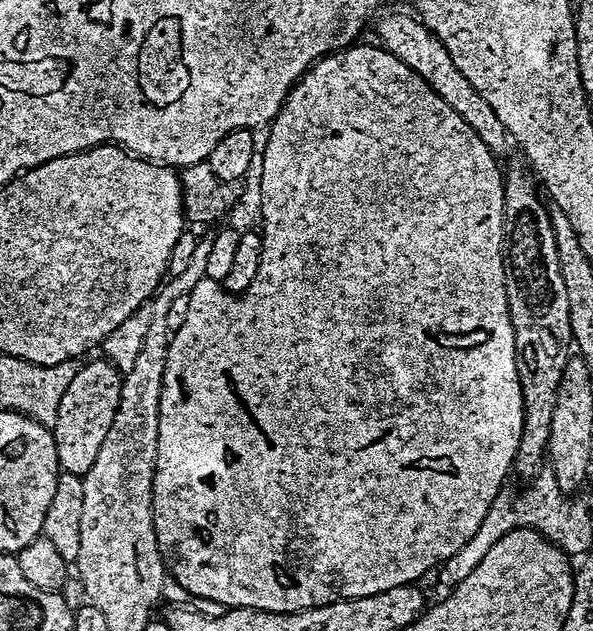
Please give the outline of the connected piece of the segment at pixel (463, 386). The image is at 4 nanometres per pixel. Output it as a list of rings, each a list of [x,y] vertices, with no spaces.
[[[356,43],[356,44],[354,44],[354,45],[348,45],[348,46],[347,46],[347,48],[346,48],[346,49],[341,49],[341,50],[339,50],[339,52],[338,52],[338,53],[330,53],[330,54],[329,54],[329,56],[328,56],[328,57],[323,57],[323,58],[322,58],[322,59],[320,59],[320,60],[319,60],[319,61],[316,61],[316,62],[315,62],[315,64],[314,64],[314,65],[312,65],[312,66],[311,66],[311,68],[310,68],[310,69],[308,69],[308,70],[307,70],[307,72],[306,72],[306,73],[304,73],[304,74],[303,74],[303,76],[302,76],[302,77],[300,77],[300,78],[299,78],[299,82],[298,82],[298,83],[296,83],[296,84],[295,84],[295,86],[294,86],[294,87],[292,87],[292,88],[291,88],[291,89],[290,89],[290,90],[289,90],[289,92],[287,92],[287,98],[286,98],[286,99],[284,99],[284,101],[283,101],[283,107],[282,107],[282,109],[280,109],[280,110],[279,110],[279,113],[278,113],[278,114],[277,114],[277,116],[276,116],[276,117],[274,117],[274,119],[272,119],[272,121],[271,121],[271,122],[270,122],[270,123],[269,123],[269,128],[268,128],[268,129],[267,129],[267,130],[266,130],[266,132],[267,132],[267,131],[268,131],[268,133],[267,133],[267,142],[265,142],[265,143],[264,143],[264,145],[263,145],[263,142],[262,142],[262,145],[261,145],[261,160],[260,160],[260,161],[259,161],[259,162],[258,162],[258,165],[257,165],[257,173],[258,173],[258,169],[259,169],[259,213],[260,213],[260,215],[261,215],[261,216],[263,216],[263,229],[262,229],[262,228],[261,228],[261,240],[260,240],[260,243],[259,243],[259,266],[258,266],[258,267],[257,267],[257,275],[256,275],[256,276],[255,276],[255,278],[254,278],[254,279],[253,279],[253,283],[249,283],[249,287],[248,287],[248,288],[247,288],[247,289],[244,289],[244,290],[243,290],[243,292],[242,292],[242,293],[240,293],[240,294],[238,294],[238,295],[232,295],[232,294],[230,294],[230,293],[228,293],[228,292],[226,292],[226,291],[225,291],[225,290],[224,290],[224,288],[223,288],[223,286],[222,286],[222,284],[219,284],[219,283],[216,283],[216,282],[214,282],[214,281],[209,281],[209,280],[203,280],[203,281],[201,281],[201,282],[199,282],[199,283],[198,283],[198,285],[197,285],[197,286],[195,286],[195,287],[193,287],[193,289],[192,289],[192,291],[191,291],[191,293],[190,293],[190,294],[188,294],[188,295],[187,295],[187,296],[186,296],[186,303],[187,303],[187,310],[186,310],[186,311],[185,311],[185,319],[184,319],[184,320],[183,320],[183,322],[182,322],[182,323],[181,323],[181,327],[177,327],[177,328],[176,328],[176,329],[174,329],[174,331],[173,331],[173,332],[172,332],[172,333],[171,333],[171,334],[170,334],[170,341],[169,341],[169,343],[168,343],[168,345],[167,345],[167,358],[166,358],[166,359],[165,359],[165,365],[164,365],[164,373],[163,373],[163,378],[162,378],[162,379],[161,379],[161,383],[160,383],[160,403],[159,403],[159,422],[158,422],[158,423],[157,423],[157,437],[156,437],[156,459],[155,459],[155,470],[154,470],[154,473],[153,473],[153,475],[152,475],[152,497],[151,497],[151,513],[152,513],[152,523],[153,523],[153,525],[154,525],[154,530],[155,530],[155,541],[156,541],[156,550],[157,550],[157,552],[158,552],[158,554],[159,554],[159,556],[160,556],[160,558],[163,558],[163,559],[166,559],[166,561],[165,561],[165,569],[166,569],[166,572],[167,572],[167,569],[168,569],[168,571],[169,571],[169,572],[171,572],[171,573],[172,573],[172,575],[173,575],[173,576],[175,576],[175,581],[176,581],[176,583],[177,583],[177,584],[179,584],[179,585],[180,585],[180,587],[181,587],[181,588],[183,588],[183,589],[184,589],[184,591],[185,591],[185,592],[187,592],[187,593],[192,593],[192,595],[193,595],[193,596],[195,596],[195,597],[200,597],[200,599],[201,599],[201,600],[203,600],[203,601],[212,601],[212,603],[213,603],[213,604],[215,604],[215,605],[219,605],[219,606],[215,606],[215,607],[226,607],[226,608],[227,608],[227,609],[260,609],[260,610],[261,610],[261,611],[265,611],[265,612],[266,612],[266,613],[296,613],[296,612],[297,612],[297,611],[305,611],[305,610],[306,610],[306,609],[316,609],[316,608],[317,608],[317,607],[321,607],[321,606],[322,606],[322,605],[327,605],[327,604],[333,604],[333,603],[334,603],[334,602],[335,602],[335,601],[343,601],[343,600],[353,600],[353,599],[357,599],[357,598],[358,598],[358,597],[363,597],[363,596],[371,596],[371,595],[377,595],[377,594],[378,594],[378,593],[381,593],[381,592],[385,592],[385,591],[389,591],[389,589],[390,589],[390,588],[397,588],[397,587],[401,587],[401,586],[402,586],[402,585],[410,585],[410,584],[412,584],[412,583],[415,583],[415,582],[418,582],[418,580],[419,580],[419,577],[420,577],[420,576],[421,576],[421,575],[425,575],[425,571],[429,571],[429,570],[430,570],[430,569],[435,569],[435,568],[436,568],[436,566],[438,566],[438,565],[439,565],[439,564],[440,564],[440,563],[441,563],[441,562],[443,562],[443,561],[444,561],[444,560],[445,560],[445,559],[449,559],[449,555],[453,555],[453,554],[454,554],[454,553],[456,553],[456,552],[457,552],[457,551],[461,551],[461,547],[465,547],[465,543],[468,543],[468,541],[469,541],[469,539],[471,539],[471,538],[472,538],[472,536],[473,536],[473,533],[474,533],[474,532],[475,532],[475,531],[477,531],[477,527],[479,527],[479,526],[480,526],[480,524],[481,524],[481,521],[482,521],[482,519],[484,519],[484,518],[485,518],[485,515],[486,515],[486,512],[487,512],[487,511],[489,511],[489,507],[490,507],[490,505],[491,505],[491,504],[492,504],[492,503],[493,503],[493,501],[494,501],[494,499],[495,499],[495,497],[496,497],[496,496],[498,496],[498,494],[499,494],[499,493],[500,493],[500,492],[501,492],[501,490],[502,490],[502,489],[503,489],[503,488],[504,488],[504,485],[503,485],[503,480],[505,480],[505,479],[506,479],[506,477],[507,477],[507,472],[509,472],[509,471],[510,471],[510,472],[512,472],[512,469],[513,469],[513,464],[514,464],[514,462],[515,462],[515,455],[516,455],[516,453],[517,453],[517,452],[518,452],[518,438],[517,438],[517,430],[518,430],[518,429],[519,429],[519,428],[520,428],[520,425],[521,425],[521,398],[520,398],[520,396],[519,396],[519,376],[518,376],[518,375],[517,375],[517,371],[516,371],[516,370],[515,370],[515,344],[514,344],[514,343],[513,343],[513,333],[512,333],[512,331],[511,331],[511,320],[510,320],[510,319],[509,319],[509,315],[508,315],[508,314],[507,314],[507,296],[506,296],[506,295],[505,295],[505,291],[504,291],[504,290],[503,290],[503,254],[502,254],[502,252],[501,252],[501,250],[502,250],[502,248],[503,248],[503,197],[502,197],[502,182],[501,182],[501,176],[500,176],[500,177],[499,177],[499,171],[498,171],[498,169],[497,169],[497,168],[496,168],[496,167],[495,167],[495,161],[497,161],[497,157],[496,157],[496,154],[494,154],[494,153],[492,153],[492,152],[491,152],[491,150],[490,150],[490,149],[487,149],[487,148],[486,148],[486,147],[485,147],[485,143],[481,143],[481,139],[477,139],[477,135],[473,135],[473,134],[472,134],[472,133],[469,133],[469,132],[466,132],[466,131],[465,131],[465,130],[464,130],[464,128],[463,128],[463,124],[462,124],[462,123],[461,123],[461,119],[460,119],[460,118],[459,118],[459,116],[458,116],[458,115],[457,115],[457,111],[453,111],[453,110],[452,110],[452,109],[450,109],[450,107],[449,107],[449,106],[448,106],[448,105],[446,105],[446,104],[445,104],[445,102],[443,102],[443,101],[442,101],[442,100],[441,100],[441,98],[440,98],[440,97],[438,97],[438,96],[437,96],[437,94],[435,94],[435,92],[434,92],[434,91],[432,91],[432,90],[431,90],[431,89],[430,89],[430,87],[428,87],[428,86],[427,86],[427,85],[426,85],[426,84],[425,84],[425,82],[424,82],[424,81],[423,81],[423,80],[421,80],[421,79],[420,79],[420,78],[419,78],[419,76],[418,76],[418,75],[417,75],[417,74],[415,74],[415,73],[414,73],[414,72],[413,72],[413,71],[409,71],[409,67],[405,67],[405,63],[401,63],[401,59],[393,59],[393,55],[389,55],[389,54],[388,54],[388,53],[386,53],[386,51],[385,51],[385,50],[384,50],[384,49],[383,49],[383,48],[382,48],[382,47],[380,47],[380,46],[379,46],[379,45],[378,45],[378,44],[375,44],[375,43],[370,43],[370,44],[371,44],[371,45],[362,45],[362,43]]]

